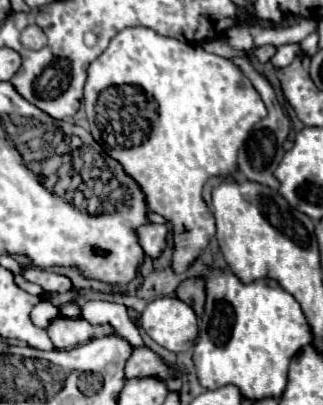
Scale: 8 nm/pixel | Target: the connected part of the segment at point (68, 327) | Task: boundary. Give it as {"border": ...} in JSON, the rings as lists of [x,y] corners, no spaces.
{"border":[[[58,315],[50,325],[48,325],[48,337],[56,345],[56,349],[74,349],[82,343],[88,343],[98,337],[114,335],[116,329],[110,323],[102,325],[90,325],[86,319],[68,319]]]}

